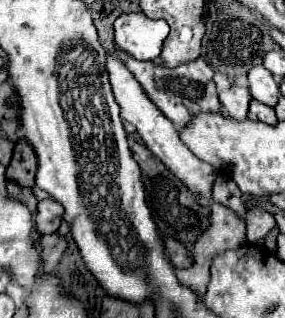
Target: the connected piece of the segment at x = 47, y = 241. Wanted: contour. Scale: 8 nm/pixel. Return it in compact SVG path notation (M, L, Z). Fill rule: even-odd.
M59 233L43 235L41 239L41 255L45 257L45 271L53 271L59 265L59 259L67 251L67 241Z

